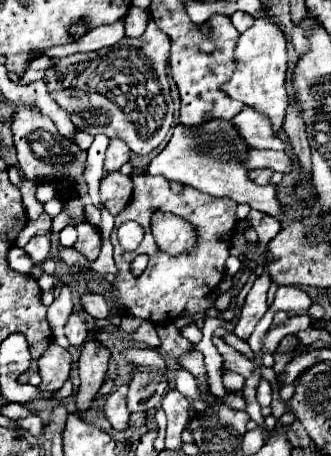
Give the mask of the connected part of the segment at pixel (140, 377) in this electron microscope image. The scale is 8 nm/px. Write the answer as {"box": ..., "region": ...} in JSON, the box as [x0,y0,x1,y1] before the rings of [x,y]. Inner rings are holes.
{"box":[128,370,168,412],"region":[[[140,370],[136,372],[130,382],[128,390],[128,410],[130,412],[148,412],[160,404],[166,388],[168,378],[162,370]]]}

